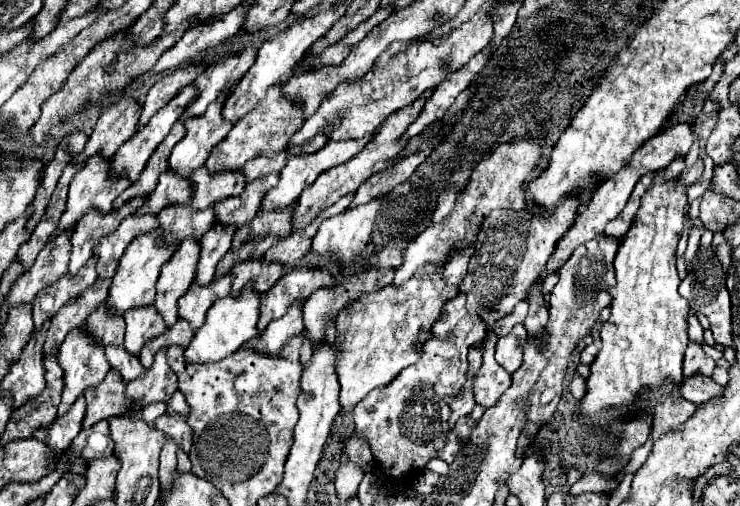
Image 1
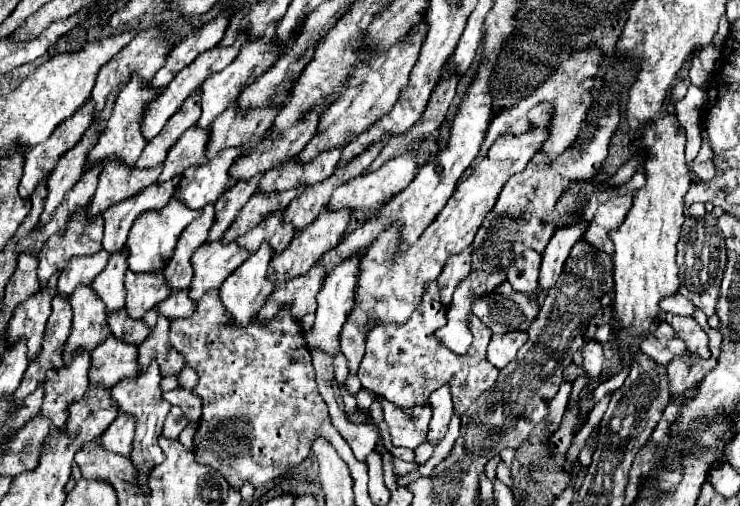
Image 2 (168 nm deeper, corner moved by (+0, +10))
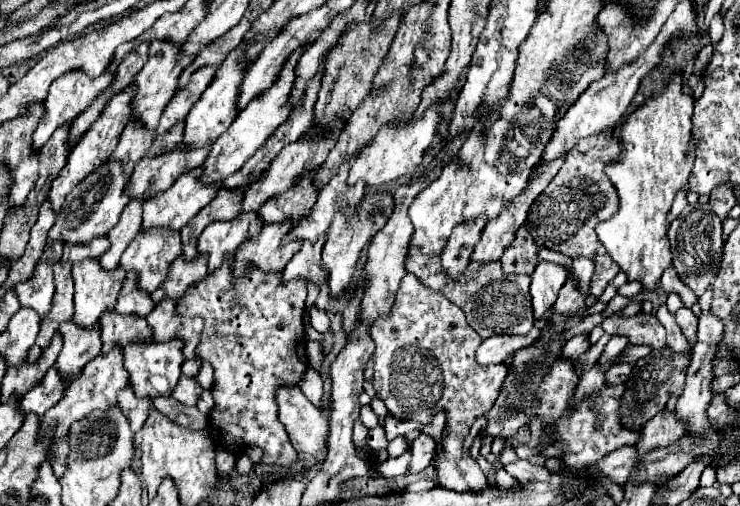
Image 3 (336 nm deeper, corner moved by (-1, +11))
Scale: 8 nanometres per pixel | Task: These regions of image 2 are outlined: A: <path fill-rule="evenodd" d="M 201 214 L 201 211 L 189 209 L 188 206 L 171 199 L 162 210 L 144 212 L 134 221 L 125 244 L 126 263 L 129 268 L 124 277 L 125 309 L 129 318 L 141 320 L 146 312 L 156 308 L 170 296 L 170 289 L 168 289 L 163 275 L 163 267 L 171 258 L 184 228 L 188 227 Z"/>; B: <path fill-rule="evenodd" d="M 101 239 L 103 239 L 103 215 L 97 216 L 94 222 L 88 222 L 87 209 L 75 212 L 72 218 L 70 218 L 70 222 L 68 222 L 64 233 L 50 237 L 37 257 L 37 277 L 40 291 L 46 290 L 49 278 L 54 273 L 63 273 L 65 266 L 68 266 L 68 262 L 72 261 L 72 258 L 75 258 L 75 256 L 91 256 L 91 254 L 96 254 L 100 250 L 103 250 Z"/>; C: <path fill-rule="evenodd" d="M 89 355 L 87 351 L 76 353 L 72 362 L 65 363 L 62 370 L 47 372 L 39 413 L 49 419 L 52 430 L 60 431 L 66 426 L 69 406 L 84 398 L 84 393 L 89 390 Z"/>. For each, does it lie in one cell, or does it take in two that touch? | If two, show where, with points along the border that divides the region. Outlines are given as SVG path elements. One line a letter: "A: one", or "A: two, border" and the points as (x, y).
A: two, border (128, 269), (135, 273), (162, 270)
B: one
C: one

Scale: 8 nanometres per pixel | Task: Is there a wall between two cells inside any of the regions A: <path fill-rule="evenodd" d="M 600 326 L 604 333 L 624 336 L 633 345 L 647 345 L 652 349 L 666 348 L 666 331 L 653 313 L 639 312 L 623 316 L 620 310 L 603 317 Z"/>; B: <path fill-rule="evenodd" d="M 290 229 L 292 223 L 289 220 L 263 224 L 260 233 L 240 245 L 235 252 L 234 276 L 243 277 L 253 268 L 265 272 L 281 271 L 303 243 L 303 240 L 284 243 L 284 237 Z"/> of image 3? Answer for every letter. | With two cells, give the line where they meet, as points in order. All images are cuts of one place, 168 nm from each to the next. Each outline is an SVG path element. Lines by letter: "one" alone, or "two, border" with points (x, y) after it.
A: one
B: one

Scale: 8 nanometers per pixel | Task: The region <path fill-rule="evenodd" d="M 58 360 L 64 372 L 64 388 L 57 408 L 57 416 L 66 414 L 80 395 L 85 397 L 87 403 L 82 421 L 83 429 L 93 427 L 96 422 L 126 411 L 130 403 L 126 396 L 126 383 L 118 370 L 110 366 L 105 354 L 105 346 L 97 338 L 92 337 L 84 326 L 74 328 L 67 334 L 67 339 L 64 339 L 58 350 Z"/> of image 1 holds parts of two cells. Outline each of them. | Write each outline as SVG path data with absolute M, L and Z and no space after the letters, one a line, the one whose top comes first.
M84 326L74 328L67 334L67 339L64 339L58 350L58 360L64 372L64 388L57 408L57 416L63 416L80 395L84 395L88 388L104 380L111 366L105 354L105 346L97 338L92 337Z
M112 367L108 369L104 380L88 388L83 396L87 403L83 429L126 411L130 403L126 396L126 383L118 370Z

